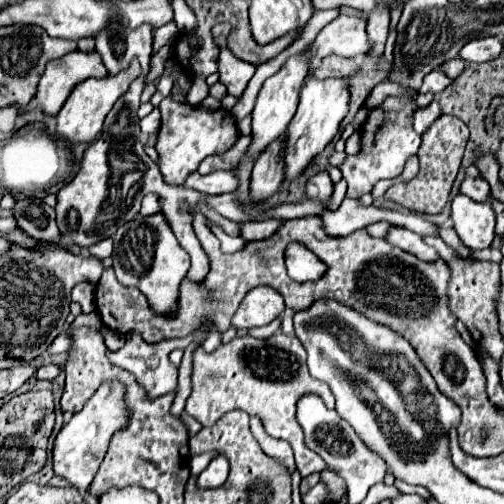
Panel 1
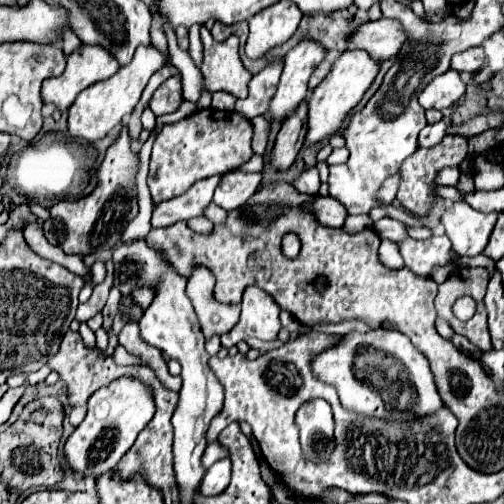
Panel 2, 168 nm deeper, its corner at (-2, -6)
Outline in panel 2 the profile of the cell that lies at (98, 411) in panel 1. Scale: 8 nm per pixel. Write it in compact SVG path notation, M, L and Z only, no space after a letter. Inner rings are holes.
M117 378L111 384L99 388L89 398L85 420L73 430L73 434L65 442L63 454L71 470L87 476L101 476L105 472L111 472L123 456L123 452L127 452L133 446L137 434L149 424L153 414L153 394L135 378Z

